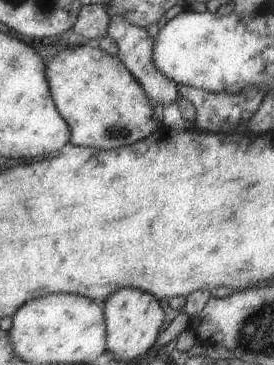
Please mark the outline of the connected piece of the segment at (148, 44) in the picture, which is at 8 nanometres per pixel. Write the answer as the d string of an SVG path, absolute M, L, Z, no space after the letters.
M112 16L110 19L109 28L107 31L109 35L118 46L119 52L117 58L128 68L128 71L140 82L146 96L150 98L150 101L154 106L156 104L163 104L164 107L168 104L172 104L174 100L179 101L179 86L172 80L168 79L168 76L164 75L164 72L160 72L154 65L154 42L155 38L152 38L145 28L140 28L132 22L128 22L124 16Z

